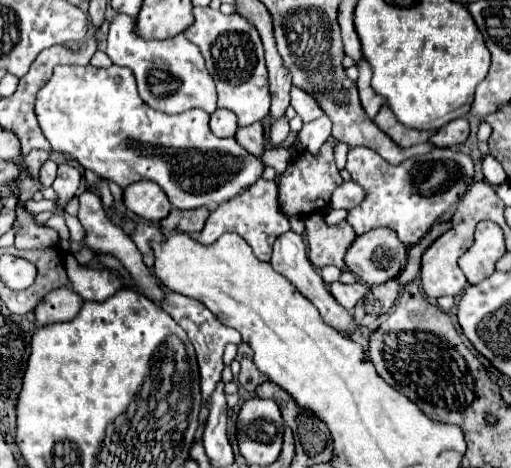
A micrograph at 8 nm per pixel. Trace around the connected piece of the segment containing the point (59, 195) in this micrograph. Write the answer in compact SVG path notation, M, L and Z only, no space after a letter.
M60 164L58 166L58 178L54 182L54 192L56 192L56 206L60 210L66 208L66 204L72 200L80 186L80 172L72 164Z

